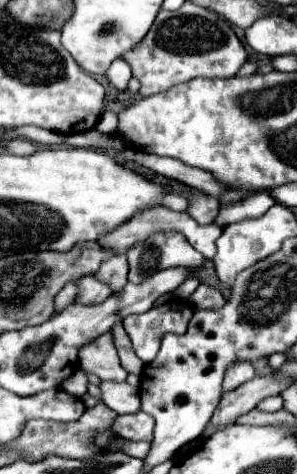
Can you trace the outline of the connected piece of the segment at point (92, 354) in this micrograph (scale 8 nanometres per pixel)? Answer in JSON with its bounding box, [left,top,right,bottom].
[79,333,129,383]

